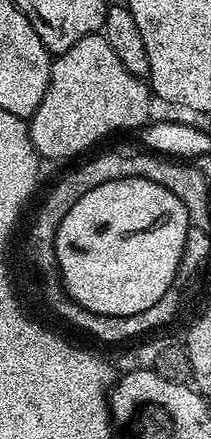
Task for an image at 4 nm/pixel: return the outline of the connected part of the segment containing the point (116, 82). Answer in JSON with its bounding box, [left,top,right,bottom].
[28,32,147,161]

